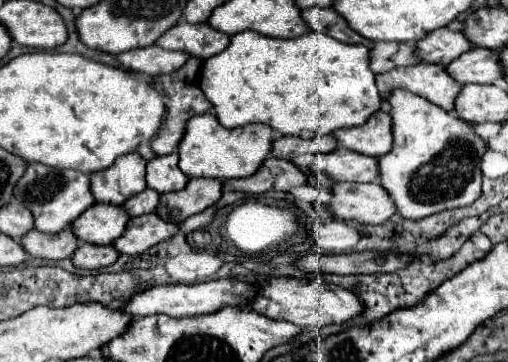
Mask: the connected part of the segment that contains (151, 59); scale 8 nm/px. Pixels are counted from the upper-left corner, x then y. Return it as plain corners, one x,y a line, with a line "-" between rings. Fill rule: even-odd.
157,45
133,49
133,51
117,55
117,61
123,69
135,71
135,73
145,73
145,75
151,75
151,77
173,73
187,59
189,59
189,55
185,55
181,51
165,51

